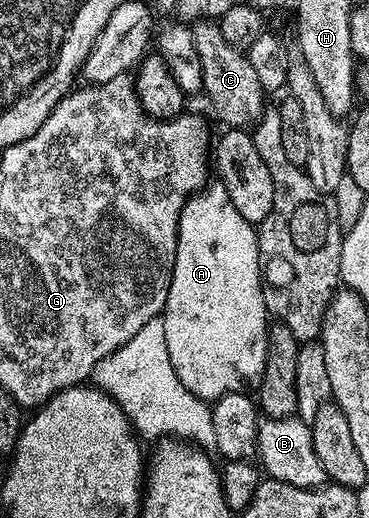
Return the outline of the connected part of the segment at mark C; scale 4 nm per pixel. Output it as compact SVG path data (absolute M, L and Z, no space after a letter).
M202 19L192 26L193 43L195 45L195 55L199 57L199 67L203 75L201 84L204 96L209 96L209 101L213 104L213 111L218 119L222 121L222 126L231 129L245 129L256 125L261 118L263 108L266 106L267 94L259 87L259 79L255 76L255 71L251 68L248 56L242 50L231 47L227 39L223 39L223 31L220 24L209 19Z

